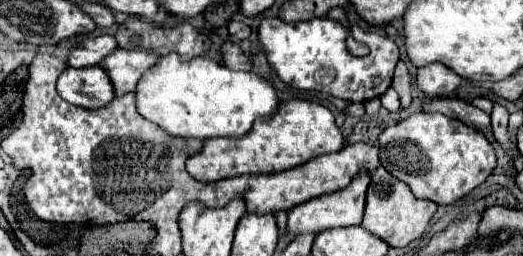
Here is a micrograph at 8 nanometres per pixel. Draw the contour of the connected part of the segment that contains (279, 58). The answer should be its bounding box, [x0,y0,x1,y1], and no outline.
[257,16,399,102]

